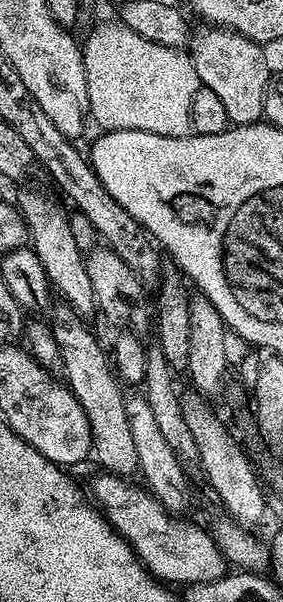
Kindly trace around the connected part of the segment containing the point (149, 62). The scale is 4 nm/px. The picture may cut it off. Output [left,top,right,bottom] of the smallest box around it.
[81,24,200,136]

